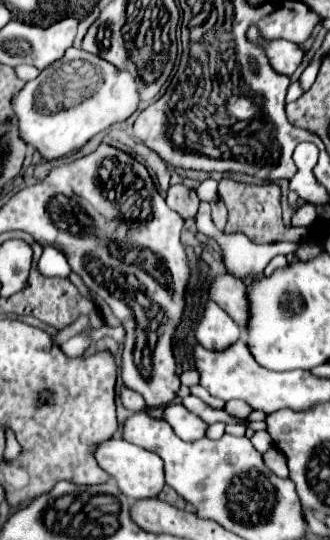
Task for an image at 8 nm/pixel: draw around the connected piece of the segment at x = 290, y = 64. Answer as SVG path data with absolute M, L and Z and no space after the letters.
M270 42L266 54L280 74L292 76L304 60L304 50L294 42Z

